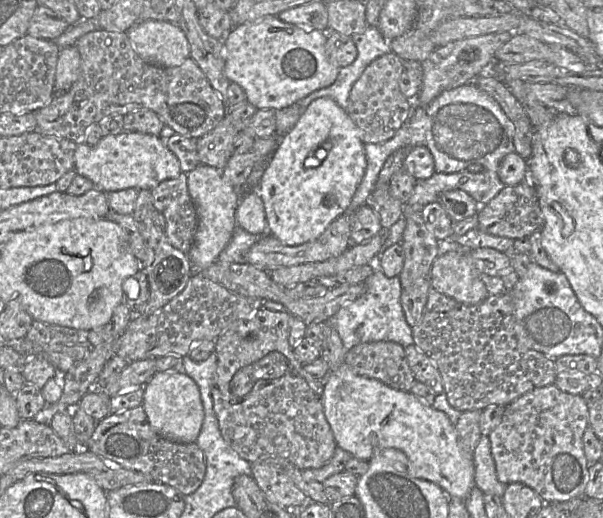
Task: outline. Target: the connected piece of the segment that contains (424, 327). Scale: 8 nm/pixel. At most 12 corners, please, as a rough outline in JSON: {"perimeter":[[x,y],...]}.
{"perimeter":[[431,287],[413,344],[461,412],[555,382],[507,293]]}

